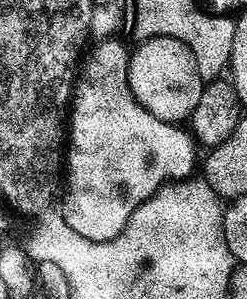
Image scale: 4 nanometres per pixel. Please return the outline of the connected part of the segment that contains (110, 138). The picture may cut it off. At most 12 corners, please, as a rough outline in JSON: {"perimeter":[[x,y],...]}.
{"perimeter":[[130,49],[87,50],[70,102],[64,222],[112,241],[197,142],[128,82]]}

